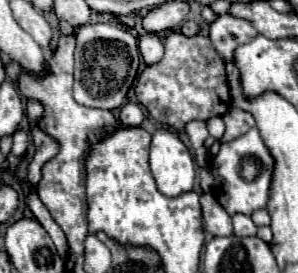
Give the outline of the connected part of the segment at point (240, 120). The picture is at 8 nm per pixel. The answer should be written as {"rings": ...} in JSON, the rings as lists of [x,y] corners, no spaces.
{"rings":[[[230,108],[224,116],[224,122],[226,122],[226,132],[224,136],[220,138],[220,142],[230,142],[242,134],[246,134],[256,122],[254,122],[254,116],[242,108]]]}

